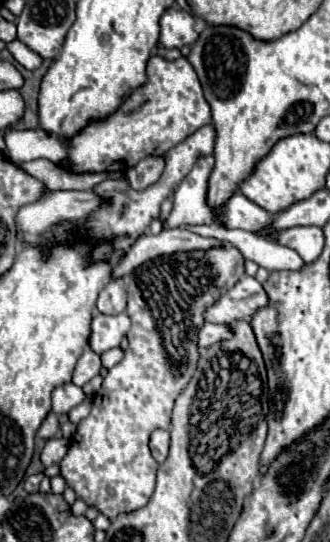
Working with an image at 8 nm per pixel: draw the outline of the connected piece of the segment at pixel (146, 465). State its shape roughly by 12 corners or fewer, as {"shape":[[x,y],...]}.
{"shape":[[232,246],[130,274],[130,346],[60,462],[110,520],[152,496],[150,432],[196,372]]}

